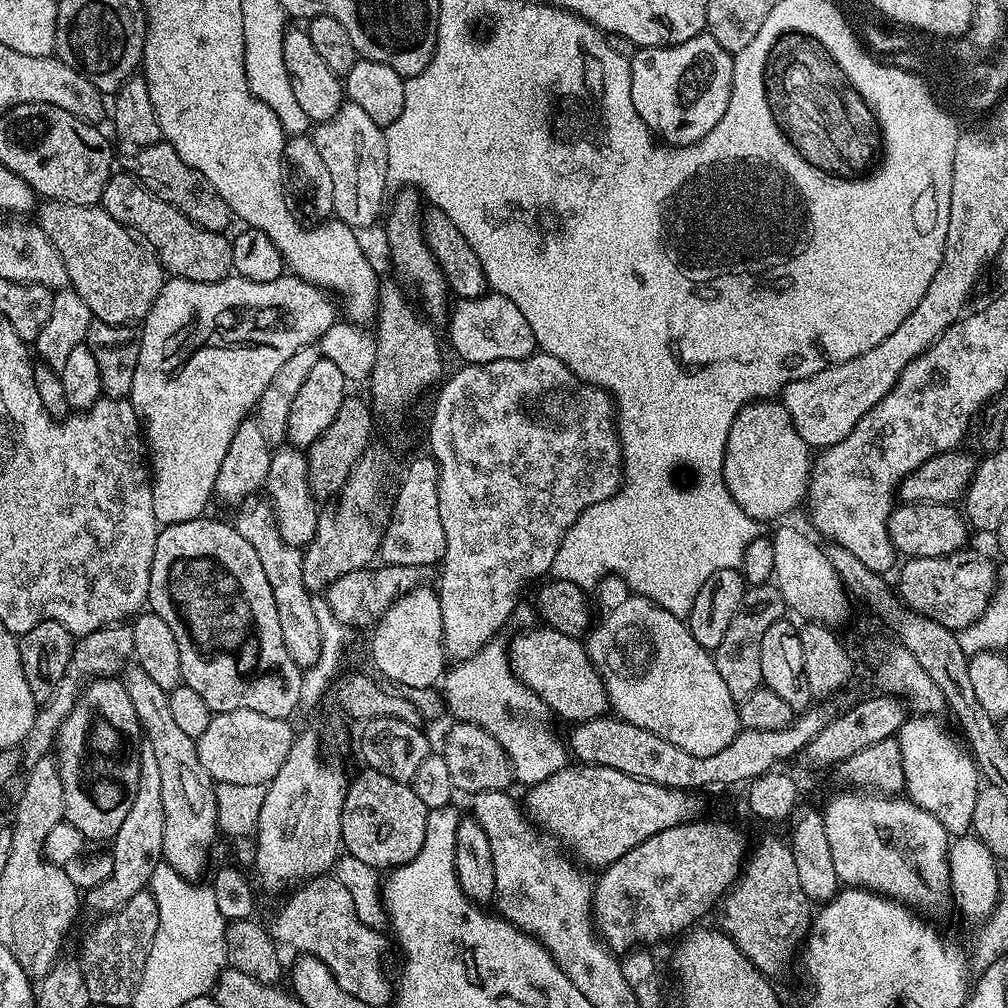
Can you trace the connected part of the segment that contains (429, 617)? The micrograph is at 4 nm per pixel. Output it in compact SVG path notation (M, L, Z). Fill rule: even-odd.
M419 586L402 593L374 625L372 660L388 680L405 684L408 688L428 688L441 679L445 671L446 653L442 634L440 597L427 586Z

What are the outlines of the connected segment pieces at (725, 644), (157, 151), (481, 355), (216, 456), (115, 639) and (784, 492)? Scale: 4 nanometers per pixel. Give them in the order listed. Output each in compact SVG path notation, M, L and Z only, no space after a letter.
M775 583L751 585L744 593L744 609L730 622L722 643L714 650L718 673L722 676L730 697L734 701L745 700L754 694L754 690L762 687L762 638L774 622L785 619L786 607L782 594Z
M166 142L145 144L137 152L140 153L136 156L134 175L145 188L149 188L155 196L162 198L162 202L170 202L170 206L186 214L190 222L211 232L224 232L227 224L233 223L233 214L222 194L218 194L218 190L214 190L212 183L201 172L194 170L194 166L186 166L186 162L178 158L174 146Z
M489 291L473 300L460 300L457 305L457 308L455 305L451 309L447 321L448 336L452 339L453 350L461 356L464 364L524 360L537 351L538 345L534 330L530 330L530 322L522 318L522 310L518 310L510 298Z
M235 274L229 275L227 280L219 280L213 284L206 282L190 282L189 280L165 279L158 298L150 306L142 321L144 329L138 339L138 366L134 370L134 382L132 383L132 409L140 418L143 435L146 437L146 448L150 453L150 479L152 482L152 497L154 498L154 518L157 525L177 524L178 522L190 522L201 519L208 508L208 499L213 499L216 491L216 479L218 478L218 466L222 466L222 458L226 458L226 450L230 450L230 438L234 438L234 430L243 420L249 419L250 400L248 396L255 397L258 388L248 384L248 352L280 352L280 360L289 360L300 348L315 345L330 326L338 320L338 308L333 297L325 289L317 284L311 284L297 276L285 274L279 276L274 282L250 282L243 280Z
M119 623L108 625L79 637L72 647L71 660L67 664L66 674L58 682L54 695L37 711L34 724L27 731L20 749L24 756L24 764L32 767L39 758L49 755L55 747L56 736L60 732L62 722L69 716L70 710L76 704L84 682L105 675L117 675L131 659L133 650L133 630L131 625Z
M761 398L744 405L730 426L724 451L724 484L750 518L761 522L776 520L791 508L799 504L801 507L812 461L808 443L798 434L783 403Z

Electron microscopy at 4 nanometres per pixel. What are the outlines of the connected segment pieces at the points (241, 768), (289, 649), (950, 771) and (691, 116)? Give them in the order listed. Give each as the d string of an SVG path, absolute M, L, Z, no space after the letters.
M230 710L213 715L206 734L196 740L198 759L217 785L224 783L256 783L267 785L282 770L286 754L294 739L287 719L270 718L258 710Z
M252 498L239 509L234 526L258 554L262 571L274 590L274 606L278 606L278 623L282 626L282 642L286 642L286 654L302 670L318 662L320 653L320 631L318 618L314 618L314 596L303 581L304 553L291 544L289 537L278 530L276 516L267 499Z
M912 714L905 719L895 735L898 746L902 746L904 792L907 799L922 810L934 814L934 818L942 822L949 834L959 838L972 827L974 798L982 777L972 753L959 739L956 741L938 721L936 716Z
M707 34L695 36L681 44L672 44L668 48L636 48L633 53L630 56L630 98L634 98L634 110L638 110L644 125L659 137L665 145L677 148L684 148L688 144L697 144L702 138L706 138L706 134L710 134L710 130L714 130L714 126L718 126L722 114L726 114L726 106L732 97L734 87L733 53L727 52L722 46L718 46L716 39Z

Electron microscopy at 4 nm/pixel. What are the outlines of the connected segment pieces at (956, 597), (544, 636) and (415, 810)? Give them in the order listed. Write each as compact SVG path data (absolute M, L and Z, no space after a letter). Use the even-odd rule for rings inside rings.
M963 548L948 556L909 557L904 562L898 584L896 582L898 594L906 606L955 632L963 631L981 619L990 604L988 600L996 584L996 572L986 557L970 549Z
M540 626L516 636L510 644L511 669L526 686L542 698L545 706L557 716L571 722L596 720L609 707L604 683L592 665L585 645L577 637ZM580 643L580 644L579 644Z
M365 767L351 777L342 806L340 839L345 853L377 870L391 870L410 863L422 850L428 825L428 807L408 784Z

